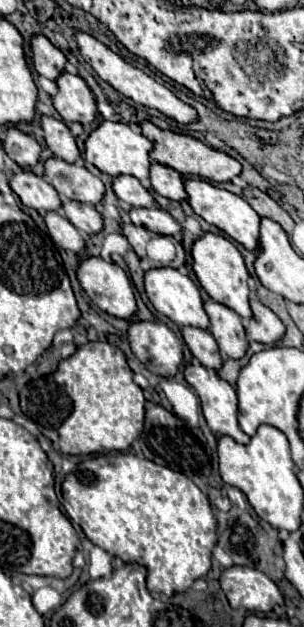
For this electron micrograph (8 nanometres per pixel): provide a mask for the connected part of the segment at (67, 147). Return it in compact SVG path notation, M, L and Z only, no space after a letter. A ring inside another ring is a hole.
M43 117L41 125L43 125L45 141L47 141L47 147L51 149L51 153L67 163L75 163L79 159L79 149L75 145L75 139L73 139L69 127L63 121L57 121L51 117Z

